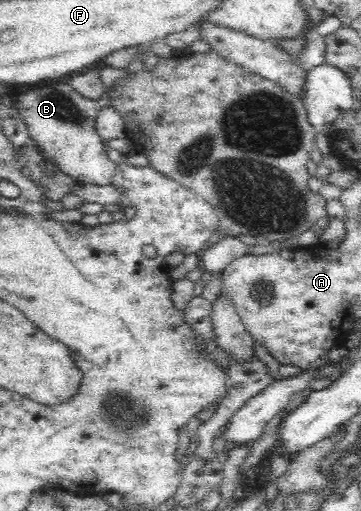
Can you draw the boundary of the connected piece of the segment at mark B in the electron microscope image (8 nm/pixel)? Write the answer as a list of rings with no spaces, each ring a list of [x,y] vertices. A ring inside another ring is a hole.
[[[69,83],[53,87],[39,87],[17,97],[16,108],[26,123],[30,139],[35,142],[46,159],[54,162],[65,174],[80,183],[109,185],[117,165],[109,160],[104,140],[95,132],[95,121],[99,112],[110,106],[111,95],[92,101],[75,92]]]

